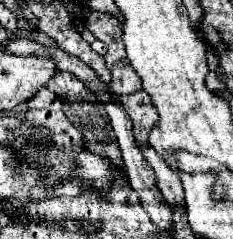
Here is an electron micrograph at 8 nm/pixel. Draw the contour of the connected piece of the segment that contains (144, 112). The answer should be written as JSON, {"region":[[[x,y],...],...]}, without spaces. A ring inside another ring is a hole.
{"region":[[[139,90],[129,96],[115,96],[115,100],[125,108],[125,112],[133,120],[133,134],[139,142],[147,144],[147,130],[155,124],[155,108],[151,106],[151,98],[147,98],[145,90]]]}

